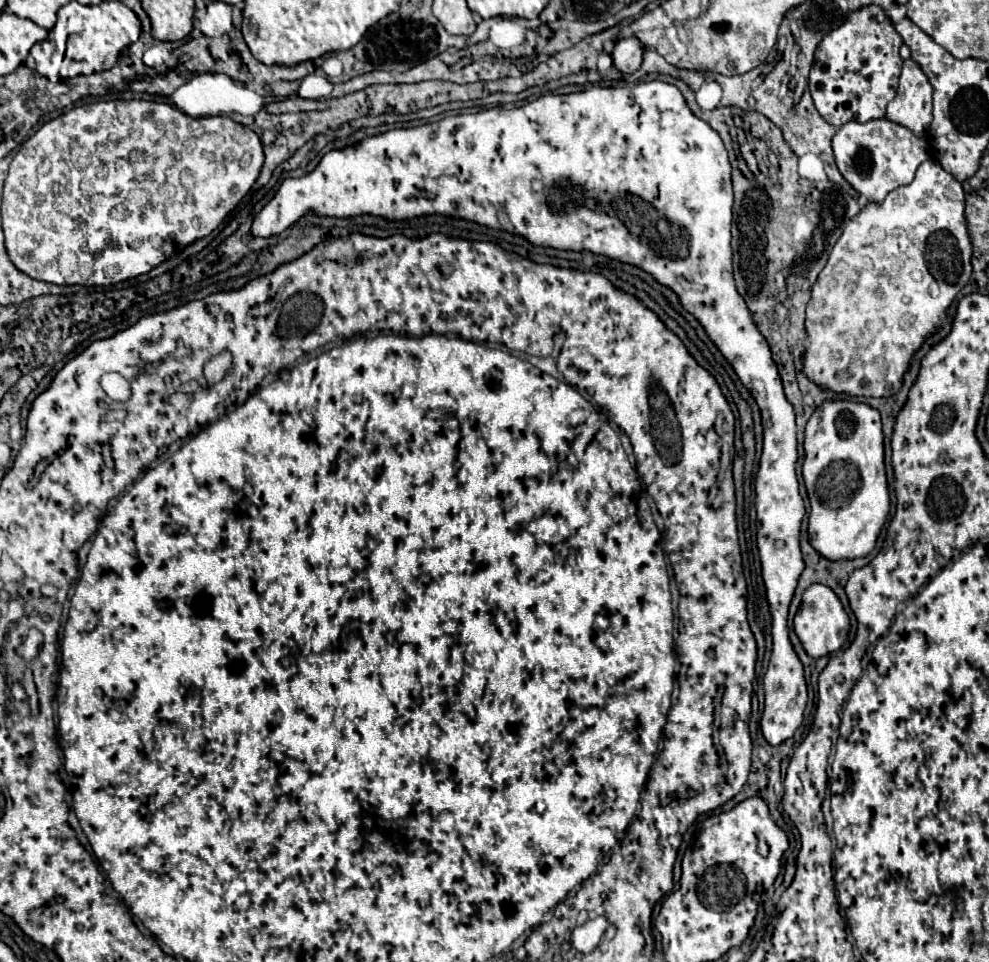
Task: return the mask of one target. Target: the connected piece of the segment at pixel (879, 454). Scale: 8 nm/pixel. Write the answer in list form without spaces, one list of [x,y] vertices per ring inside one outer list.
[[[855,400],[823,402],[805,426],[803,478],[809,492],[809,542],[829,560],[867,556],[889,514],[881,414]]]

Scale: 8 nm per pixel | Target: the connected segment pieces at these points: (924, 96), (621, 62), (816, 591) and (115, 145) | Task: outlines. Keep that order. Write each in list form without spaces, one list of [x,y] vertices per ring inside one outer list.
[[[913,58],[903,60],[899,90],[887,106],[887,118],[907,126],[917,136],[927,136],[927,126],[933,120],[931,96],[933,90],[921,66]]]
[[[635,36],[619,38],[611,52],[613,64],[617,70],[621,70],[625,74],[633,74],[635,70],[639,70],[641,62],[643,62],[643,52],[645,52],[645,48],[641,46],[641,42]]]
[[[815,584],[815,586],[809,586],[805,590],[803,602],[801,602],[799,614],[795,614],[793,626],[795,626],[795,632],[797,632],[797,636],[799,636],[805,652],[811,658],[821,658],[825,654],[837,652],[847,642],[849,626],[851,624],[849,624],[849,616],[845,612],[841,600],[837,598],[837,594],[829,586]]]
[[[99,100],[75,106],[61,116],[43,124],[29,140],[25,140],[19,152],[13,156],[9,166],[9,174],[5,178],[3,190],[3,232],[5,232],[5,248],[9,260],[23,274],[51,282],[51,284],[83,284],[83,286],[111,286],[139,274],[145,274],[167,260],[177,246],[189,246],[197,238],[211,234],[219,222],[239,204],[239,200],[249,192],[253,182],[257,180],[263,166],[263,146],[255,132],[247,126],[233,122],[227,116],[203,116],[191,118],[165,102],[149,102],[149,100]]]

